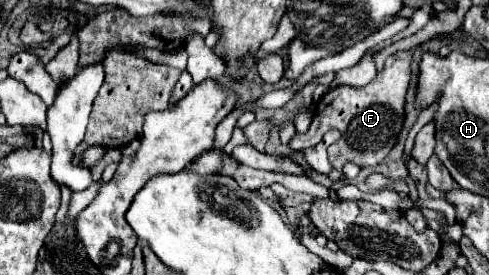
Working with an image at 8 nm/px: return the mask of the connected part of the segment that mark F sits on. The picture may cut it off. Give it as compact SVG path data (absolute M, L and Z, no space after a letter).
M412 49L394 53L384 63L384 73L378 75L366 87L338 85L330 89L316 105L316 113L312 117L310 129L304 135L294 135L290 147L300 151L306 147L314 147L320 143L322 135L330 129L340 131L340 139L328 147L332 169L342 171L344 163L356 163L358 167L374 167L380 165L392 151L398 141L398 135L404 125L404 105L406 93L412 79Z

